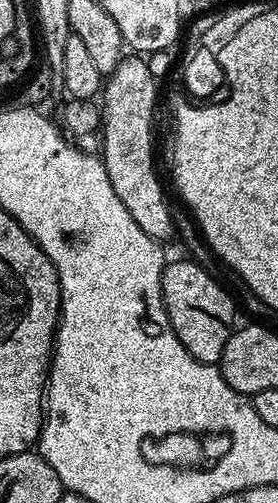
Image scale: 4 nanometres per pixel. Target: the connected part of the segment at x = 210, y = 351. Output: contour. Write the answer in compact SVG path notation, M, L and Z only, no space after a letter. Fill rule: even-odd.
M188 257L169 260L161 273L161 297L172 329L185 350L198 362L212 365L221 362L236 322L233 299L205 269L203 264Z

